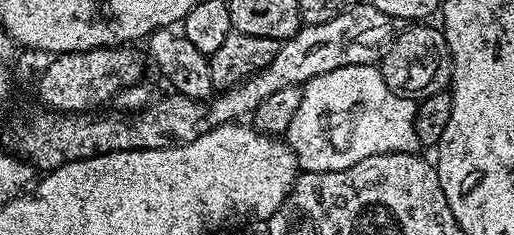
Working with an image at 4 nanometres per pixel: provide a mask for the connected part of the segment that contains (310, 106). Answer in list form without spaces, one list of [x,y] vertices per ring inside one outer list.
[[[373,64],[340,66],[340,70],[328,70],[328,74],[312,78],[307,84],[301,85],[301,89],[300,106],[292,122],[288,122],[284,139],[297,157],[302,172],[335,172],[356,166],[356,162],[364,162],[364,158],[372,158],[376,154],[419,151],[414,125],[417,103],[388,90],[381,67]]]

